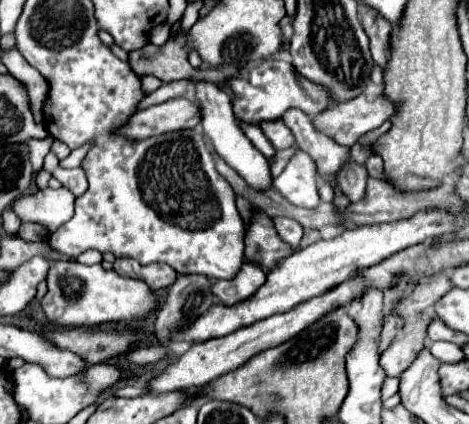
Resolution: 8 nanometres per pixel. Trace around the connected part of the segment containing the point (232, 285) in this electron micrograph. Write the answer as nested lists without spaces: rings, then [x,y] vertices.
[[[244,262],[240,272],[236,274],[236,278],[216,280],[212,286],[212,292],[218,296],[218,300],[224,306],[234,306],[234,304],[240,304],[240,302],[248,300],[250,296],[254,296],[254,292],[264,282],[266,282],[266,274],[258,266]]]

